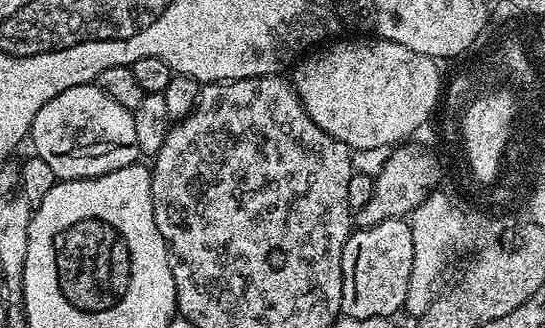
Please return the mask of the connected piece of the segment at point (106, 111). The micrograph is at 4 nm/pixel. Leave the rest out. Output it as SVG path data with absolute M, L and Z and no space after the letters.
M94 83L77 85L44 103L32 123L30 137L36 156L52 167L55 178L67 181L103 177L120 167L135 164L140 157L133 112L108 99Z

